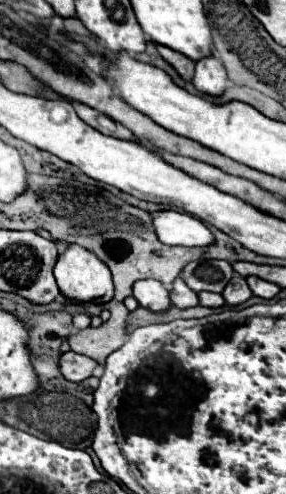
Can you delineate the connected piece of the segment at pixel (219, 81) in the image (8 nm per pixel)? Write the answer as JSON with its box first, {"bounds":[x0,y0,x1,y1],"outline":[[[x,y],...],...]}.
{"bounds":[192,54,228,96],"outline":[[[214,54],[204,56],[196,62],[196,74],[194,74],[192,82],[194,82],[196,90],[210,94],[210,96],[220,96],[228,86],[226,70]]]}

